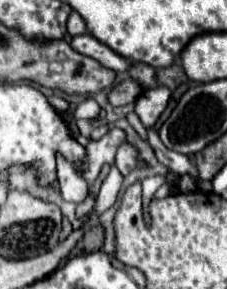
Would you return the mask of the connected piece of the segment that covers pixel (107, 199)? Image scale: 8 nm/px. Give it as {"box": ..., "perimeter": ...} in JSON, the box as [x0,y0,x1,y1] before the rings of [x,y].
{"box":[89,164,123,224],"perimeter":[[[111,164],[111,170],[109,170],[109,174],[107,174],[107,178],[105,178],[103,186],[101,186],[101,192],[99,192],[99,196],[97,196],[95,216],[91,216],[89,224],[95,224],[97,216],[115,204],[117,192],[121,190],[121,182],[123,182],[123,174],[119,172],[119,168],[117,168],[115,164]]]}

